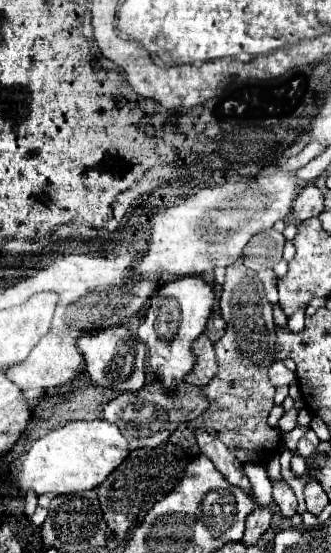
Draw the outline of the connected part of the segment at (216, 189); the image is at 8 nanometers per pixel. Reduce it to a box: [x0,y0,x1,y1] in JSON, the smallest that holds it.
[132,173,300,277]

